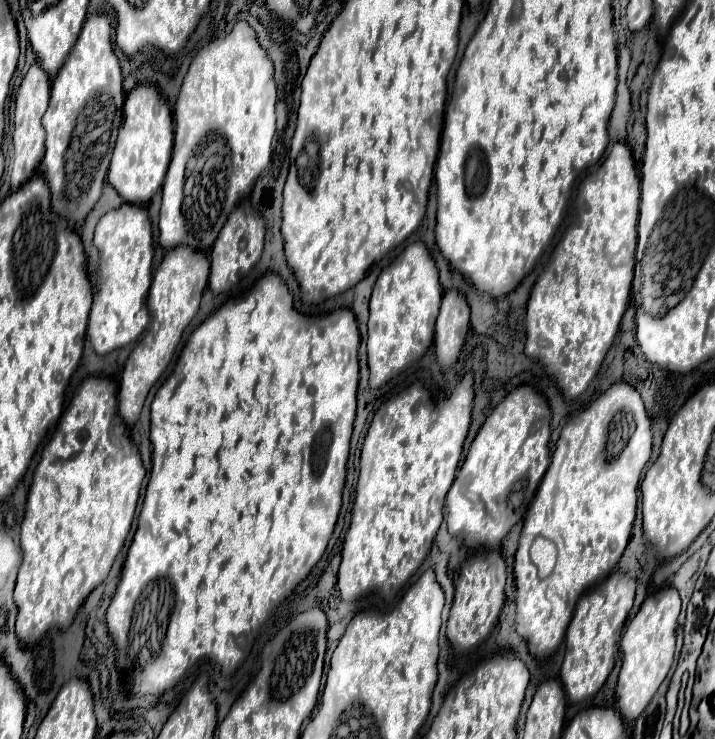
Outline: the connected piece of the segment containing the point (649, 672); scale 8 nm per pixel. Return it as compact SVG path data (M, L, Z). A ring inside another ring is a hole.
M668 586L654 594L650 594L640 612L632 618L632 622L626 626L626 632L620 640L620 652L622 652L622 668L618 674L616 684L616 704L620 714L632 722L640 712L648 706L652 696L656 694L658 686L664 682L672 658L674 658L674 644L676 644L676 624L680 614L680 596L676 588Z

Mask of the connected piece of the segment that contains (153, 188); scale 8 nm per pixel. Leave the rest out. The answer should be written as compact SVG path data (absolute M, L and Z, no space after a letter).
M152 84L134 86L124 102L124 120L118 130L116 146L112 152L108 182L122 196L124 202L148 204L150 198L160 190L172 154L172 138L174 138L174 122L172 112L162 94Z

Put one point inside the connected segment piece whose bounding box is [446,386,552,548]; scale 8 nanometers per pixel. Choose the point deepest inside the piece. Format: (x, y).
(513, 442)

